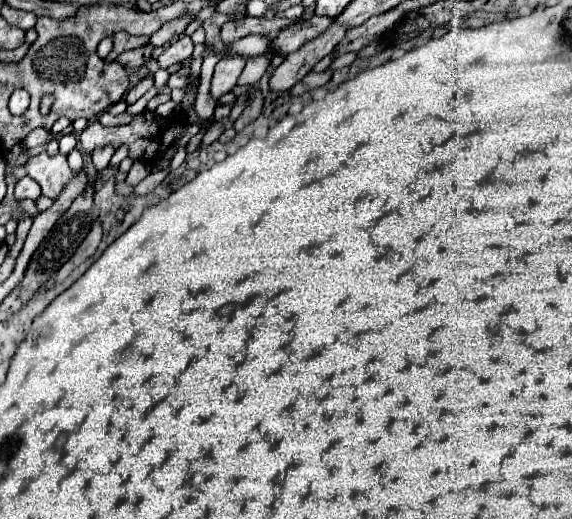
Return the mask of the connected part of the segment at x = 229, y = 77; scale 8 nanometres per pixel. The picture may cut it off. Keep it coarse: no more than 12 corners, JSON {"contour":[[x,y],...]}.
{"contour":[[222,58],[212,78],[212,98],[232,90],[246,60]]}

